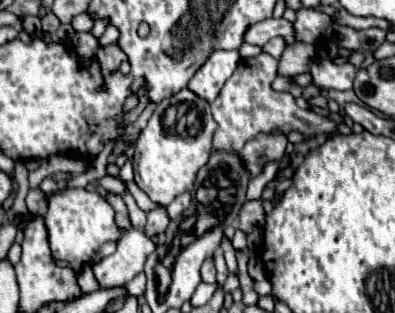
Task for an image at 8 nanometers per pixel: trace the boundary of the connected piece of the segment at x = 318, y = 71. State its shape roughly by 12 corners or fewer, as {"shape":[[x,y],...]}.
{"shape":[[314,61],[310,73],[318,87],[352,89],[356,67]]}

